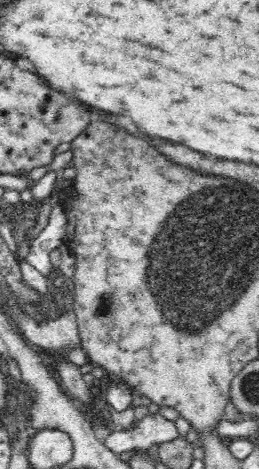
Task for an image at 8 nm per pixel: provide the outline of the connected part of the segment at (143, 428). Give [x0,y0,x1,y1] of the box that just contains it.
[107,410,178,452]

